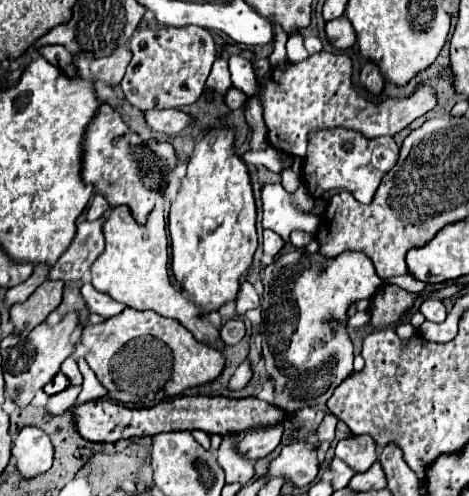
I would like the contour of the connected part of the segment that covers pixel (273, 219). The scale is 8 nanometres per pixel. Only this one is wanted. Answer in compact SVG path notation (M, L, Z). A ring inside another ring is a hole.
M264 184L260 194L264 210L262 226L274 230L284 242L288 242L294 230L314 232L318 228L320 218L312 212L314 200L304 184L296 192L286 192L282 184Z

